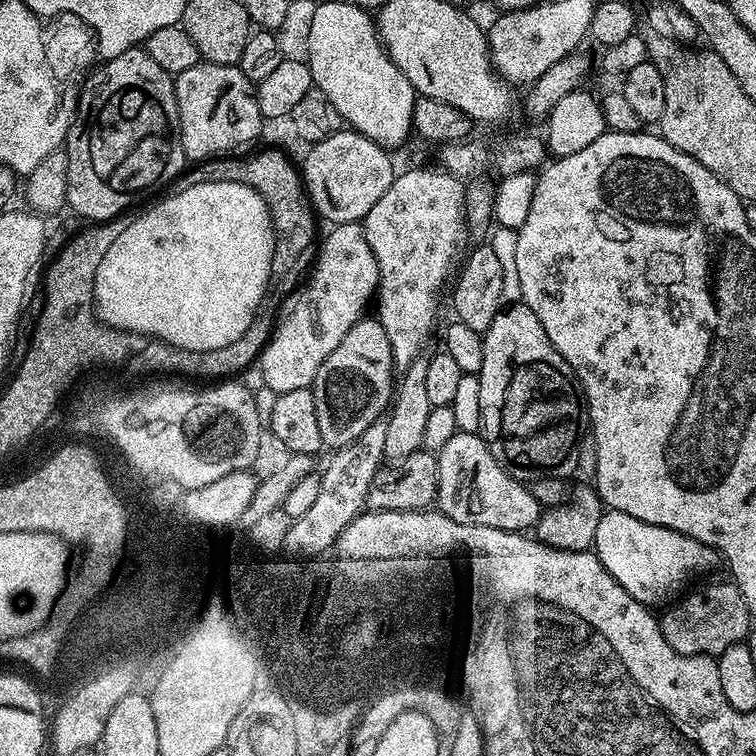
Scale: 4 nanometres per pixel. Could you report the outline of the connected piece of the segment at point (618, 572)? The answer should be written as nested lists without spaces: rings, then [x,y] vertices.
[[[611,510],[605,511],[598,522],[594,551],[618,586],[622,586],[630,598],[649,606],[671,601],[677,593],[689,587],[687,584],[699,572],[708,572],[718,564],[718,553],[710,546],[686,534],[678,534],[678,530],[654,526],[638,518],[630,518],[630,514]]]

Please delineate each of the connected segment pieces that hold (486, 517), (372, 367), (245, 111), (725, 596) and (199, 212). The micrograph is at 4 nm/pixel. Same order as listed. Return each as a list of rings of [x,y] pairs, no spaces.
[[[457,430],[452,437],[441,446],[436,456],[436,499],[440,511],[455,522],[470,523],[474,526],[490,526],[501,528],[507,532],[524,532],[531,529],[540,519],[542,505],[534,498],[531,487],[527,483],[515,480],[509,472],[490,454],[483,436],[475,432]]]
[[[359,320],[338,342],[334,354],[318,366],[318,374],[312,383],[314,411],[318,413],[318,430],[322,430],[325,445],[333,449],[354,442],[370,422],[381,419],[394,396],[394,365],[390,338],[382,330],[379,320]]]
[[[201,62],[190,66],[190,70],[182,70],[182,74],[178,74],[174,79],[180,119],[180,141],[189,161],[215,160],[221,156],[239,153],[247,149],[247,144],[259,134],[262,117],[258,110],[256,90],[253,81],[248,80],[246,74],[242,74],[239,66]]]
[[[708,584],[697,592],[691,592],[684,594],[689,596],[681,595],[675,603],[668,606],[673,608],[665,607],[664,616],[659,617],[662,634],[666,642],[674,646],[674,650],[687,656],[719,658],[726,649],[741,643],[747,637],[753,627],[754,617],[749,614],[746,598],[742,598],[735,584]]]
[[[229,180],[202,182],[198,186],[190,186],[181,192],[172,192],[165,200],[158,201],[153,208],[146,209],[141,216],[133,215],[128,221],[126,230],[122,230],[122,234],[114,238],[110,250],[102,254],[102,262],[98,262],[96,267],[93,290],[93,302],[98,320],[110,327],[136,332],[153,341],[169,344],[182,350],[219,350],[221,346],[242,338],[242,334],[246,334],[246,326],[250,326],[254,314],[260,311],[260,304],[268,290],[268,275],[275,241],[276,231],[272,229],[272,215],[268,212],[268,203],[264,201],[262,194],[258,194],[254,188],[242,182],[230,182]]]

